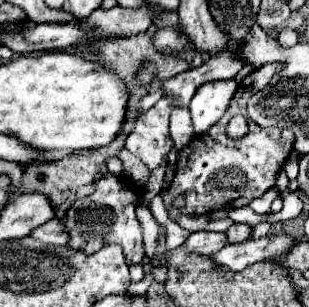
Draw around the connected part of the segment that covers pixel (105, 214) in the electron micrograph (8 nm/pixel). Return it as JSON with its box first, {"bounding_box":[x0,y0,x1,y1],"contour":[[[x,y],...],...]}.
{"bounding_box":[62,172,146,264],"contour":[[[108,172],[106,176],[94,182],[94,194],[86,198],[78,198],[64,214],[62,222],[70,236],[66,246],[72,250],[84,250],[86,254],[94,254],[102,246],[120,244],[124,248],[124,256],[128,264],[142,262],[146,254],[142,246],[142,230],[136,218],[136,206],[140,204],[140,200],[142,200],[142,190],[138,186],[134,186],[124,176],[116,176]]]}

